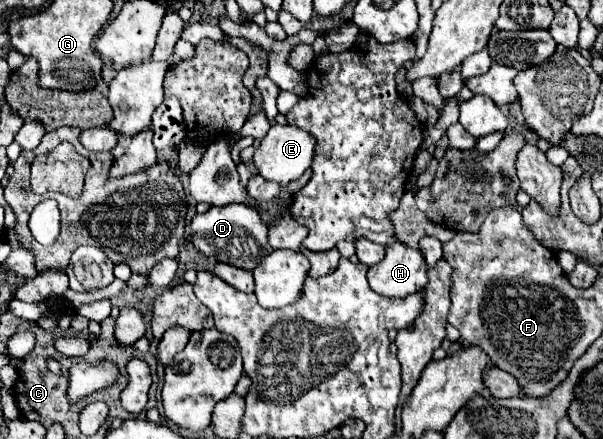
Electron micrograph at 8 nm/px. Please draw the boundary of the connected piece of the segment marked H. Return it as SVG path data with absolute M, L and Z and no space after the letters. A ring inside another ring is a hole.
M394 240L386 246L386 256L368 270L368 282L374 292L390 298L404 298L414 292L422 292L426 276L426 260L420 250L408 248Z

